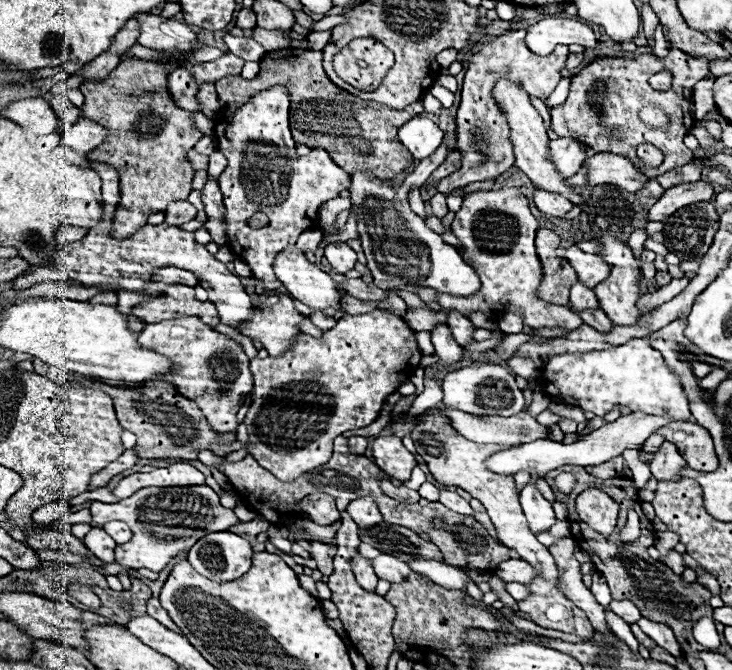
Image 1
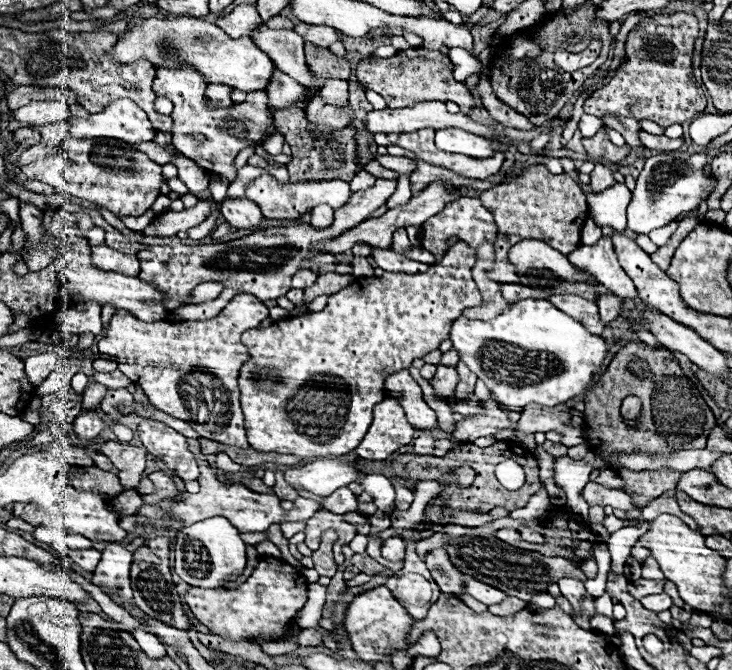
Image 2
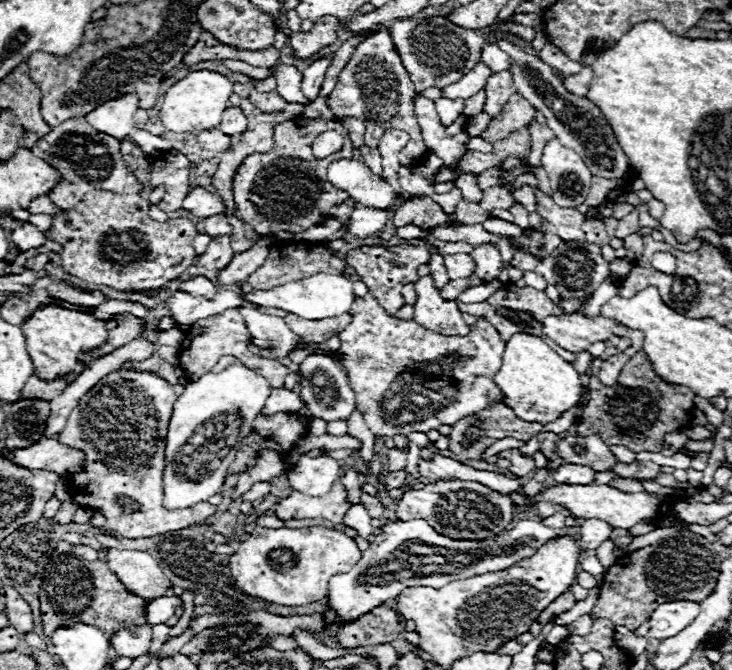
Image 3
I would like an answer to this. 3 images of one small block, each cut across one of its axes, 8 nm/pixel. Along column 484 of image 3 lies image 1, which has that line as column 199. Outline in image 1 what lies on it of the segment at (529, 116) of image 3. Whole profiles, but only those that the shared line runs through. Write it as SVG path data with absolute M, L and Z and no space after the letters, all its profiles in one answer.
M138 58L122 60L108 80L86 82L80 86L86 102L82 112L86 118L102 124L108 130L104 144L96 146L90 160L100 160L114 166L120 174L120 206L114 216L114 236L124 238L140 230L148 216L164 212L174 200L186 200L192 192L194 168L188 164L186 152L202 138L192 114L176 108L168 96L168 72L158 62Z

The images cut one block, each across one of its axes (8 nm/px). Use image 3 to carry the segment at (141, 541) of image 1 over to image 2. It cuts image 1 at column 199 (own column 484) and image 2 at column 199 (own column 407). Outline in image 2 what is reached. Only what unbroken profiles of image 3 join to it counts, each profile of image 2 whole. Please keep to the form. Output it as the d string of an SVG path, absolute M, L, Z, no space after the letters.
M220 484L214 488L202 488L198 494L188 494L184 492L182 498L166 508L166 512L172 518L178 518L182 526L190 526L192 522L212 518L212 516L226 516L240 532L266 532L272 524L282 524L282 522L306 522L314 512L318 510L316 502L310 502L306 498L300 498L296 502L296 508L284 510L280 506L280 498L267 493L252 492L250 488L242 484Z

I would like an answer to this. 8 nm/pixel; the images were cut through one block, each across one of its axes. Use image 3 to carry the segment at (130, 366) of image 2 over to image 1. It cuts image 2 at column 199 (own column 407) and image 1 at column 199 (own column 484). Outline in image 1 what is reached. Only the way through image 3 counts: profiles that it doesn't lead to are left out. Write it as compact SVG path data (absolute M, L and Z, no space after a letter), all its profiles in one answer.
M198 318L148 324L146 330L140 332L138 342L144 348L152 348L154 352L164 354L178 364L178 370L166 374L164 380L172 382L182 396L194 400L200 406L214 432L236 432L236 412L244 404L246 394L252 390L252 374L248 370L250 358L244 354L240 342L212 330Z

